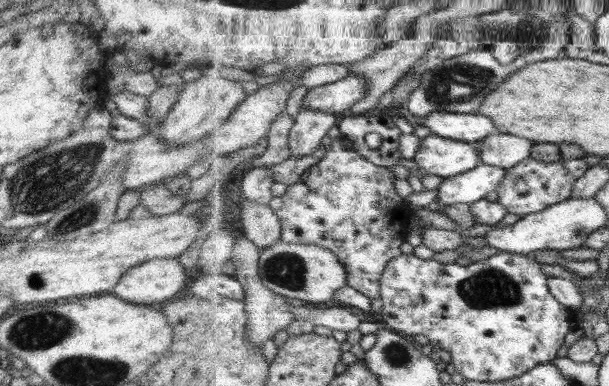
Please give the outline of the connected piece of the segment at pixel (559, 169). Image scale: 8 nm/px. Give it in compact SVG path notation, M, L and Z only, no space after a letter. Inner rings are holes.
M530 157L505 172L500 186L496 189L497 202L503 205L508 213L514 213L520 218L541 213L553 205L571 200L575 189L573 181L581 179L589 168L583 158L545 163Z

